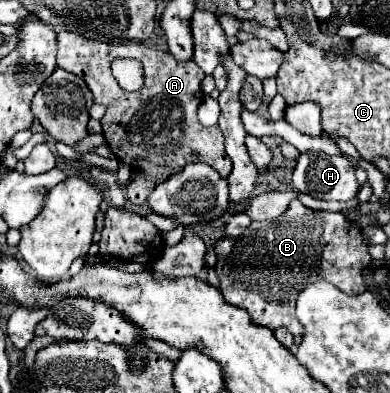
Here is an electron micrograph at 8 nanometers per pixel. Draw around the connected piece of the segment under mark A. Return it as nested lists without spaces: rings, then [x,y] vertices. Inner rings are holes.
[[[59,32],[59,52],[57,52],[57,66],[73,72],[77,76],[81,76],[89,90],[93,92],[93,98],[97,104],[107,106],[107,120],[103,118],[103,136],[111,148],[111,152],[115,154],[117,160],[129,164],[133,168],[133,172],[137,174],[125,188],[127,198],[133,204],[145,204],[147,196],[155,190],[155,186],[159,186],[161,182],[165,182],[167,178],[171,178],[173,174],[181,172],[185,168],[185,164],[189,162],[205,162],[209,164],[213,170],[217,170],[221,174],[221,178],[227,178],[231,172],[231,160],[225,154],[225,146],[223,146],[223,134],[219,128],[203,128],[197,120],[197,108],[203,100],[201,94],[201,80],[205,78],[205,72],[193,62],[177,62],[169,52],[157,50],[157,48],[149,48],[145,44],[139,42],[127,42],[127,44],[107,44],[101,42],[97,38],[87,38],[83,34],[77,32]],[[115,58],[137,58],[143,64],[143,76],[145,76],[145,84],[141,90],[137,92],[125,92],[121,90],[121,86],[117,84],[117,80],[111,74],[111,62]]]

